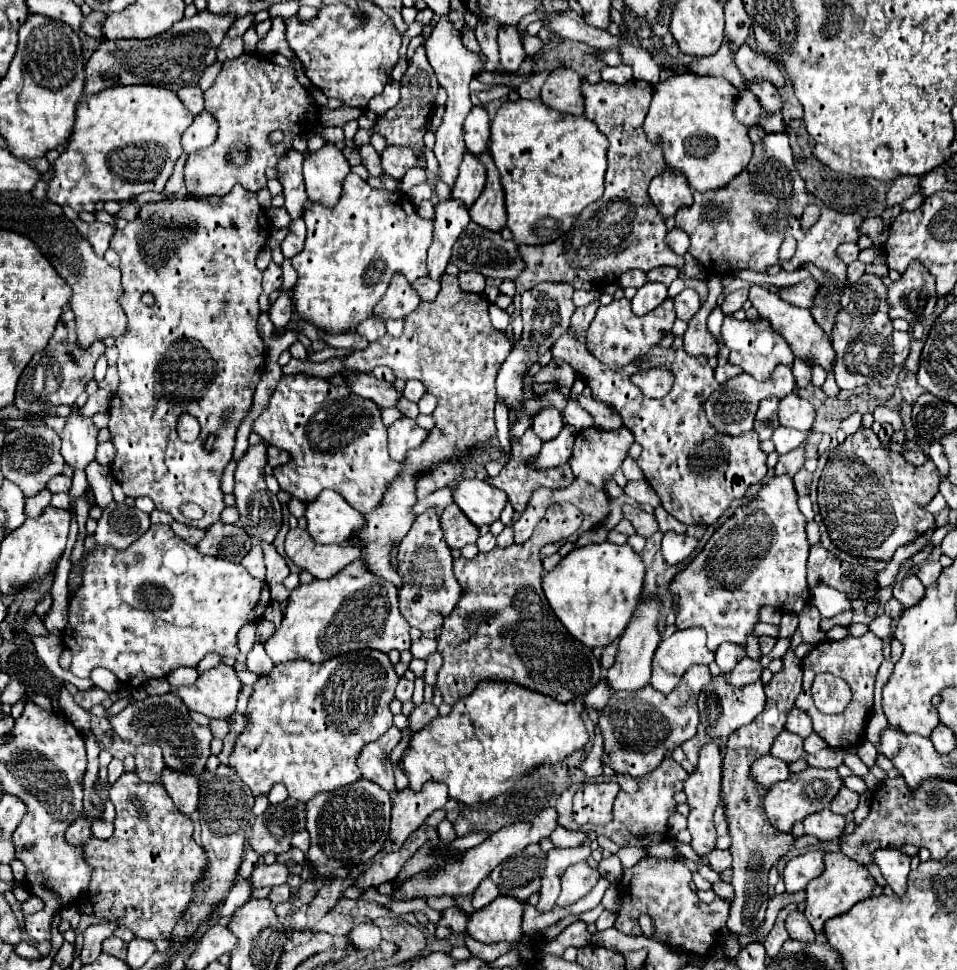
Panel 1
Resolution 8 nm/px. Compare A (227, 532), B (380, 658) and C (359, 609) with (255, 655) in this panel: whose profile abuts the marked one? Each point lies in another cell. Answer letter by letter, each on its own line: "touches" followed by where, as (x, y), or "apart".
A: apart
B: touches (267, 673)
C: touches (268, 654)

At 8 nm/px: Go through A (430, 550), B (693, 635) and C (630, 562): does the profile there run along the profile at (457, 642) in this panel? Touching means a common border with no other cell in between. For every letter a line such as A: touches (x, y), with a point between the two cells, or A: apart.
A: touches (459, 586)
B: apart
C: touches (558, 618)

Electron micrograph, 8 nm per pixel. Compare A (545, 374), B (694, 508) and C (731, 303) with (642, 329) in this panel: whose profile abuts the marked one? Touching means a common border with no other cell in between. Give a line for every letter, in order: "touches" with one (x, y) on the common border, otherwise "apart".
A: apart
B: touches (606, 364)
C: apart

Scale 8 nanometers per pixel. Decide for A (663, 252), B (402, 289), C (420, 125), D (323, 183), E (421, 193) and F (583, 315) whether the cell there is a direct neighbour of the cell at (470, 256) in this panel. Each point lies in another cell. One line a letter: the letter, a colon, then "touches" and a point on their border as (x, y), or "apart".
A: touches (522, 261)
B: apart
C: apart
D: apart
E: apart
F: apart

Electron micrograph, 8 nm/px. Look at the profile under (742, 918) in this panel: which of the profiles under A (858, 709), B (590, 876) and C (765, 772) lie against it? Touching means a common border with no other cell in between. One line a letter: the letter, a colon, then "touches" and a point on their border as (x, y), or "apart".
A: touches (801, 682)
B: apart
C: touches (750, 774)

